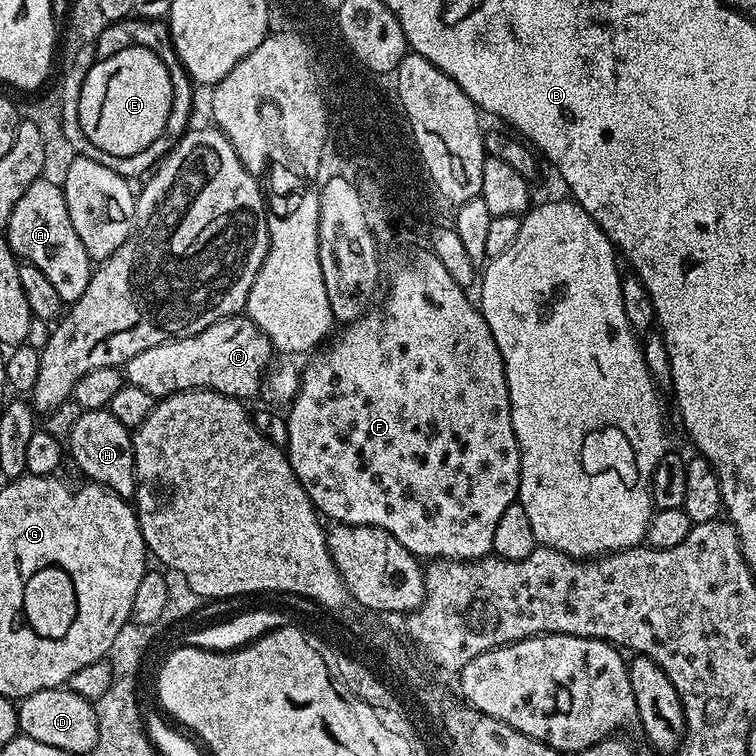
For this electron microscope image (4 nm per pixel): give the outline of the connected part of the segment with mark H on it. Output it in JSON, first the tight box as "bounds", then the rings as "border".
{"bounds":[66,408,136,498],"border":[[[90,408],[84,410],[78,422],[74,423],[66,437],[66,448],[70,453],[70,460],[73,460],[82,471],[85,472],[87,479],[93,484],[101,484],[103,488],[108,488],[114,494],[125,498],[135,497],[136,494],[136,463],[132,453],[132,432],[114,414],[110,414],[107,408]]]}

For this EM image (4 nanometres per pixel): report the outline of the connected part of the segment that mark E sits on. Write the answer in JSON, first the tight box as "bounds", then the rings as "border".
{"bounds":[78,45,172,156],"border":[[[131,45],[128,49],[118,50],[108,58],[97,59],[85,76],[81,88],[81,97],[78,99],[78,120],[82,126],[82,134],[98,150],[111,156],[129,156],[138,154],[162,134],[168,125],[172,113],[172,88],[170,70],[163,64],[159,51],[152,51],[142,45]]]}

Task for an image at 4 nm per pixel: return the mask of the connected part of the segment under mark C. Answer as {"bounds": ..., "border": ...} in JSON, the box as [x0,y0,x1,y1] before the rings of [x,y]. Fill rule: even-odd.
{"bounds":[122,314,274,402],"border":[[[237,314],[214,322],[193,336],[167,340],[158,346],[150,346],[150,350],[142,350],[142,354],[134,354],[134,358],[122,365],[122,376],[127,383],[139,386],[154,398],[173,396],[175,392],[189,392],[195,388],[208,388],[211,392],[221,392],[244,402],[247,396],[254,395],[259,388],[261,391],[262,381],[273,363],[272,356],[274,349],[262,330],[258,330],[258,326],[247,314]]]}

